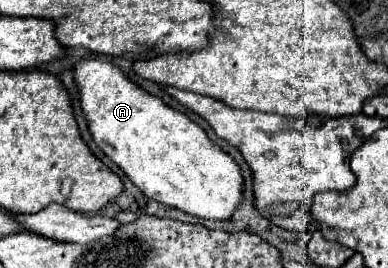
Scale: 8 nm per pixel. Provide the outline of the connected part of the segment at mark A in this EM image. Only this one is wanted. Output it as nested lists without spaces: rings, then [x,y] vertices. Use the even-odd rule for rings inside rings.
[[[89,57],[75,65],[75,83],[81,93],[81,107],[89,123],[89,131],[99,149],[119,165],[125,175],[151,199],[181,209],[189,215],[213,221],[227,221],[243,201],[243,175],[235,159],[213,143],[207,133],[193,123],[185,113],[171,109],[159,97],[149,95],[139,85],[131,83],[119,67],[101,57]]]

